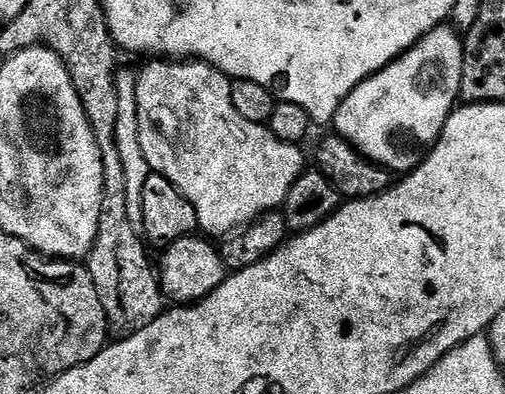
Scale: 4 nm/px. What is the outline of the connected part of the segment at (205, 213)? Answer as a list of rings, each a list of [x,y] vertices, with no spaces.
[[[151,60],[148,62],[151,63],[143,71],[140,69],[135,76],[137,80],[137,124],[141,132],[141,152],[145,152],[145,160],[151,165],[152,171],[165,176],[165,180],[169,180],[175,185],[183,193],[185,200],[189,200],[189,204],[193,204],[193,208],[197,212],[199,230],[212,239],[219,237],[222,239],[224,236],[236,233],[242,227],[251,225],[263,215],[278,211],[289,196],[289,188],[293,188],[293,184],[303,175],[305,163],[303,163],[303,154],[299,151],[300,147],[294,142],[285,142],[277,136],[273,136],[273,132],[268,130],[262,122],[245,120],[245,116],[241,116],[241,112],[237,112],[237,108],[233,108],[232,79],[217,68],[210,66],[208,62],[198,60]]]

